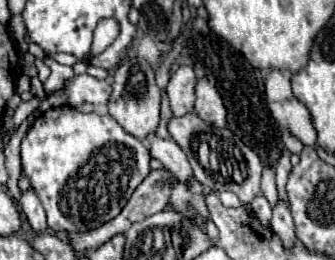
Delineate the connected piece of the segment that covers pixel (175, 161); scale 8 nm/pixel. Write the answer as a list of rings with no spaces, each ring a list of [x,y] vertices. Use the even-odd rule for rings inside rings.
[[[148,135],[148,139],[150,139],[150,155],[158,159],[166,169],[170,169],[180,183],[188,183],[194,177],[186,153],[178,147],[178,143],[170,139],[158,139],[156,135]]]

